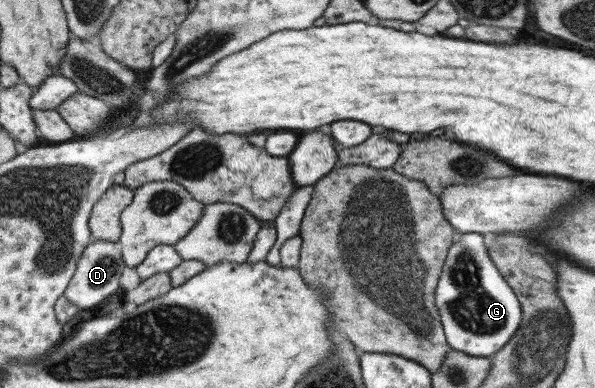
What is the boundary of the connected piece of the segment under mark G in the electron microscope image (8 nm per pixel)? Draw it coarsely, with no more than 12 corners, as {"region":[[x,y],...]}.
{"region":[[461,233],[434,291],[449,348],[491,357],[519,301],[482,234]]}

